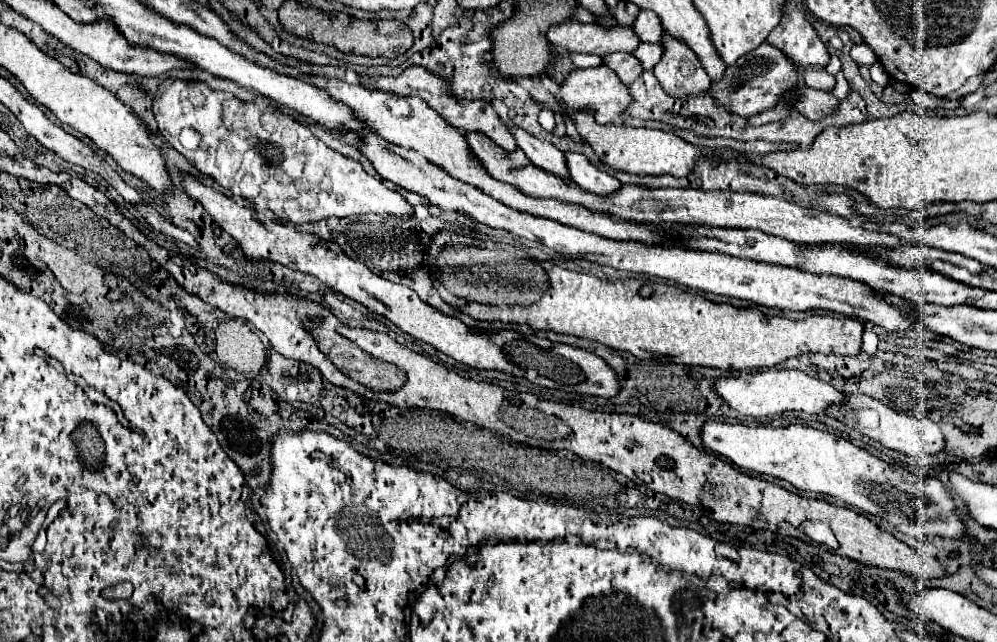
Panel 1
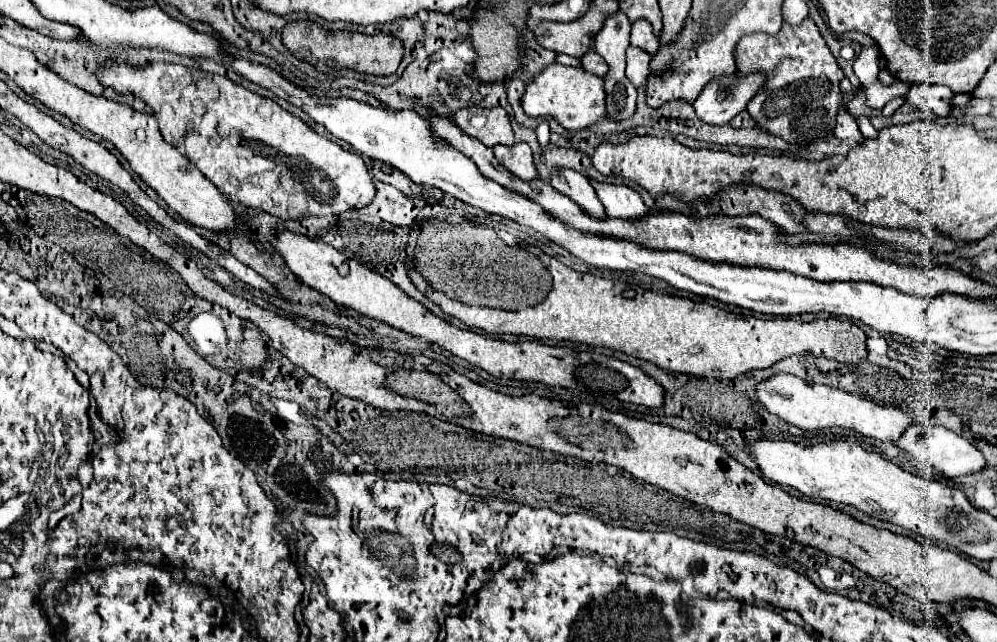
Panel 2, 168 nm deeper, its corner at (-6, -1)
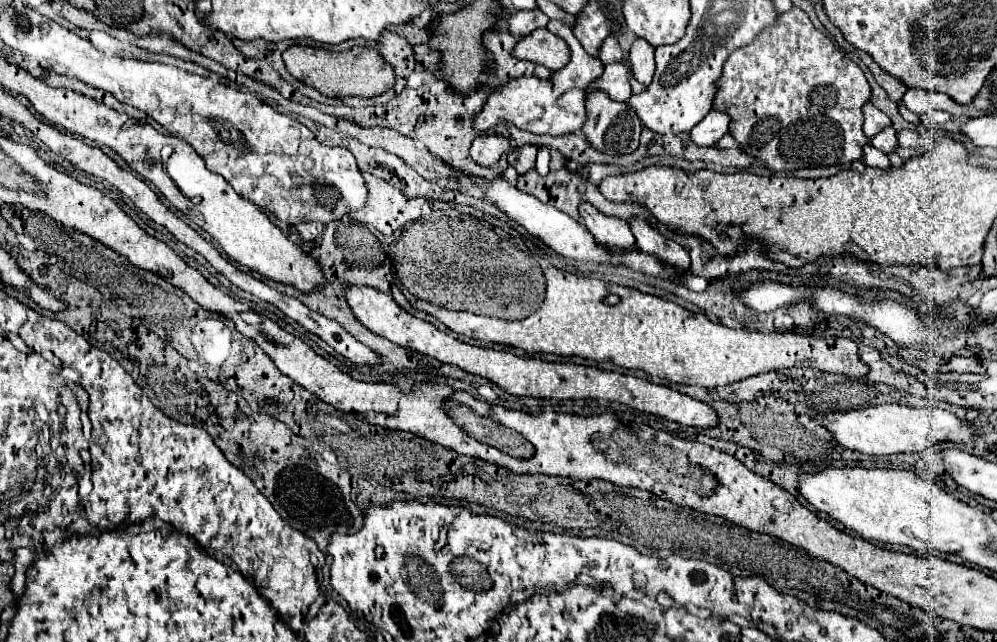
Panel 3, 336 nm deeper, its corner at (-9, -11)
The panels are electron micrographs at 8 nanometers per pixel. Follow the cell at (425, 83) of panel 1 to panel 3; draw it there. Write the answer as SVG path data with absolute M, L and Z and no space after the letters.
M484 134L484 136L476 136L476 138L474 138L474 142L472 142L472 146L470 146L470 158L472 158L476 164L480 164L480 166L490 168L490 166L494 166L494 164L500 160L500 156L502 156L504 152L508 152L508 150L512 150L508 138Z

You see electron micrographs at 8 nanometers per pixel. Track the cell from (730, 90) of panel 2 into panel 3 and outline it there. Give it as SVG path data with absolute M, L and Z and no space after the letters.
M710 110L694 130L690 130L690 138L696 146L714 146L726 132L728 132L730 118L726 114L720 114L718 110Z

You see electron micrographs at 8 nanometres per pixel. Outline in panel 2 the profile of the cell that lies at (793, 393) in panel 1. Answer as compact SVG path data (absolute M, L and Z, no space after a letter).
M785 372L763 380L759 386L755 386L755 394L757 394L757 404L761 404L769 414L803 430L841 426L841 428L861 432L863 436L871 436L887 442L887 440L897 440L903 434L903 430L915 422L913 416L905 414L899 408L893 408L893 406L883 408L855 394L849 394L831 386L813 384L797 378L795 374L785 374Z

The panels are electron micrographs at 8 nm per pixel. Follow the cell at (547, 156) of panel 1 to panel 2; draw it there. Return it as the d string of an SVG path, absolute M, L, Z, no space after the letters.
M561 168L559 172L551 174L549 184L557 192L569 196L575 204L579 204L589 216L595 216L595 218L603 218L605 216L603 204L599 202L595 190L591 188L589 180L583 174L575 172L575 170L569 170L569 168Z

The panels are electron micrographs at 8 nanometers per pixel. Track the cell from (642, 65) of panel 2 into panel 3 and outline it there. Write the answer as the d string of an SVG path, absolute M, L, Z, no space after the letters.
M606 64L604 72L602 72L602 78L596 78L586 88L586 94L590 90L602 90L610 98L614 98L618 102L626 102L632 96L628 76L630 76L630 70L628 70L626 64Z

